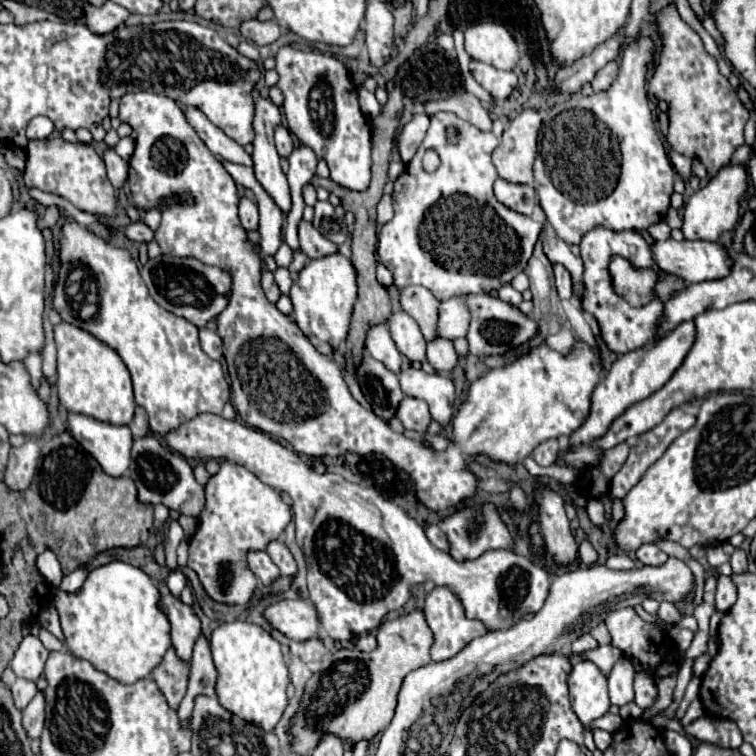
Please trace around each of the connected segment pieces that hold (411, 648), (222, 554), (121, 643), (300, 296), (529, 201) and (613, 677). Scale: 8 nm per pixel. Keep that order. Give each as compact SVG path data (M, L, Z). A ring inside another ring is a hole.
M412 610L410 614L404 614L396 620L382 622L376 630L376 640L378 646L372 652L358 652L350 648L334 652L332 670L330 654L322 660L320 672L312 674L312 678L306 682L300 708L286 728L286 734L292 734L292 752L312 752L326 734L334 734L342 742L350 742L354 748L358 740L370 742L390 724L402 680L408 672L430 662L434 634L426 624L424 612Z
M220 462L220 470L210 476L208 484L206 484L206 504L200 512L198 518L198 530L196 534L190 538L190 556L188 556L188 568L192 568L198 578L200 584L204 588L204 592L220 604L248 604L250 598L254 596L254 590L258 586L256 576L252 574L252 570L248 568L248 552L256 552L256 550L266 550L266 544L270 544L272 540L278 540L280 534L284 532L284 528L288 526L292 514L290 514L290 506L282 502L280 494L262 484L250 470L246 470L240 464L234 462Z
M114 560L94 568L78 592L56 590L52 600L60 614L66 648L122 684L148 678L170 648L170 622L160 608L156 584L126 562Z
M342 254L310 260L290 288L288 296L294 306L294 322L314 344L314 348L328 358L332 358L332 354L346 340L352 308L356 302L356 290L356 270L350 258L344 258Z
M498 178L494 184L494 194L496 194L498 202L502 202L510 210L524 214L524 216L530 216L536 206L534 188L526 186L526 184L512 184L512 182Z
M620 658L608 678L608 690L610 690L610 702L616 706L624 706L634 700L634 668L626 658Z

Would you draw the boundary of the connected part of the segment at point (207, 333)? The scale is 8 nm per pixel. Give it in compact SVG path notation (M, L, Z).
M202 328L200 330L200 344L202 344L202 350L214 358L214 360L222 360L222 340L220 336L210 330L210 328Z

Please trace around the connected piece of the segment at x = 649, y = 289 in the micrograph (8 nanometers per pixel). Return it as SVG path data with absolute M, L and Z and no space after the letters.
M614 256L610 264L610 272L614 278L614 288L620 292L632 306L644 306L654 296L654 284L658 274L652 270L636 270L628 260Z

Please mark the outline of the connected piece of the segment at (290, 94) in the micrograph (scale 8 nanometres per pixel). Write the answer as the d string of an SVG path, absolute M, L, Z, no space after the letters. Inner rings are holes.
M282 46L276 54L276 72L278 88L284 94L284 114L288 120L290 132L306 146L310 146L318 158L324 158L330 168L330 180L350 190L366 190L370 184L370 122L358 106L358 92L348 78L346 66L317 49L296 50L292 46Z

